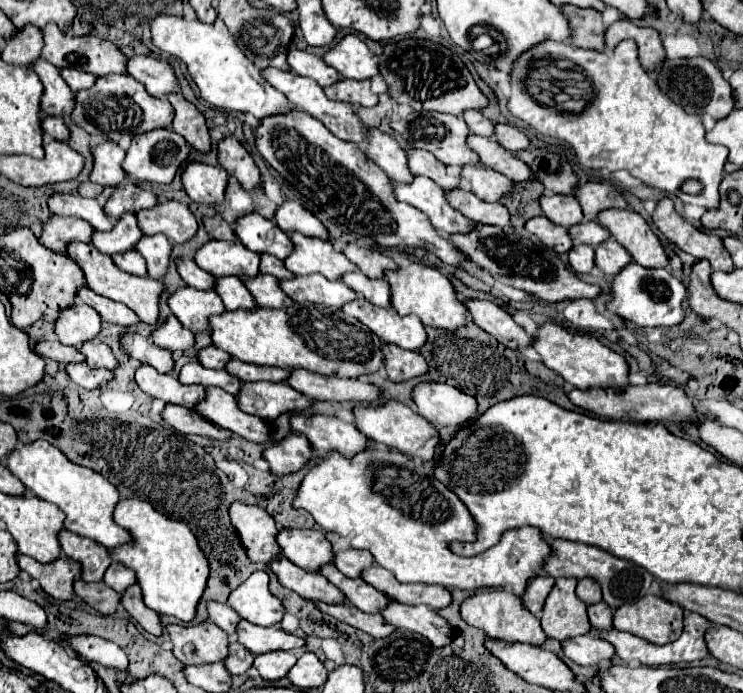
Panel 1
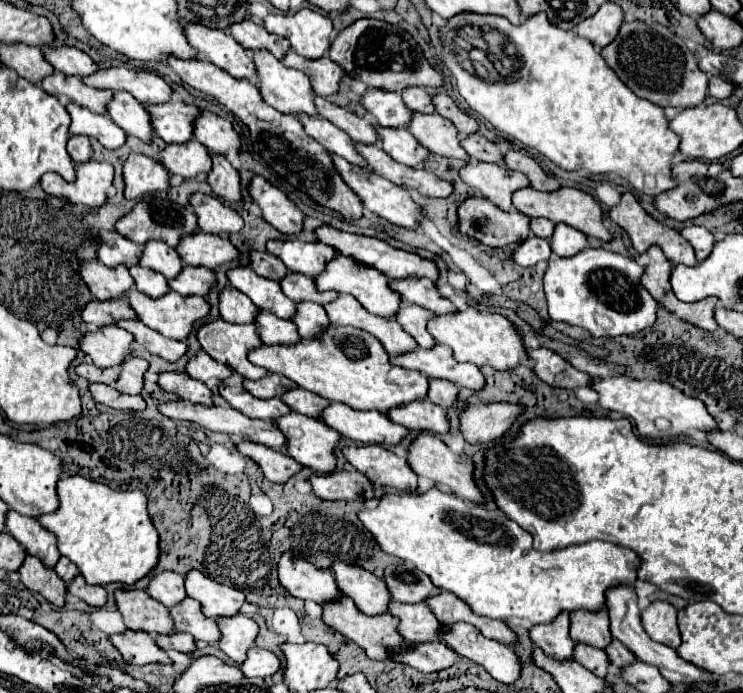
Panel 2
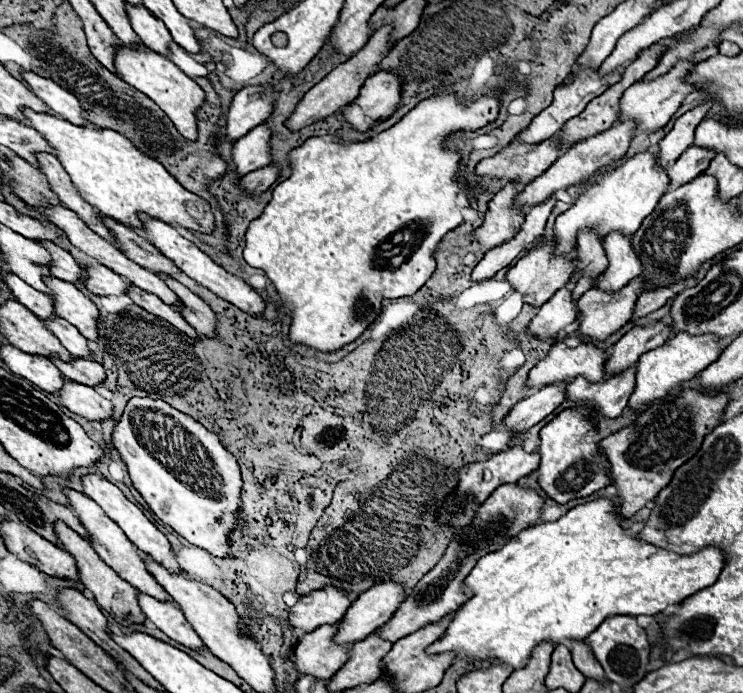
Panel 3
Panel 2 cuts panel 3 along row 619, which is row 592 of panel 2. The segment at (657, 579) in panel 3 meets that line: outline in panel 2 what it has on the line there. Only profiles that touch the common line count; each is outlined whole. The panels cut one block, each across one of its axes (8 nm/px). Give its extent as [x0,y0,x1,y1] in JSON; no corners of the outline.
[358,488,642,624]

